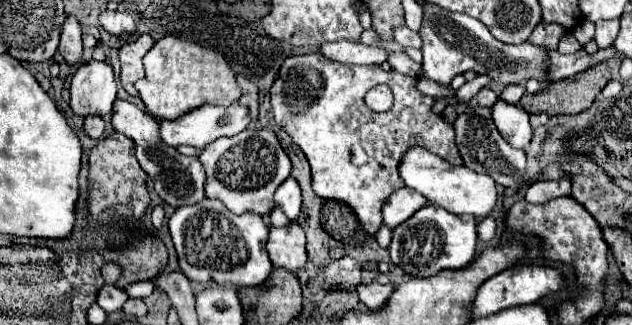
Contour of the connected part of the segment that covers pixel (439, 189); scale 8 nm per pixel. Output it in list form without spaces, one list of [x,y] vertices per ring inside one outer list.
[[[423,148],[407,150],[407,154],[403,156],[403,162],[399,164],[399,176],[405,184],[405,188],[419,192],[431,204],[447,208],[453,214],[471,214],[477,218],[485,218],[497,202],[495,182],[489,174],[479,174],[479,172],[467,170],[467,166],[453,166],[447,160],[431,154],[429,150],[423,150]]]

